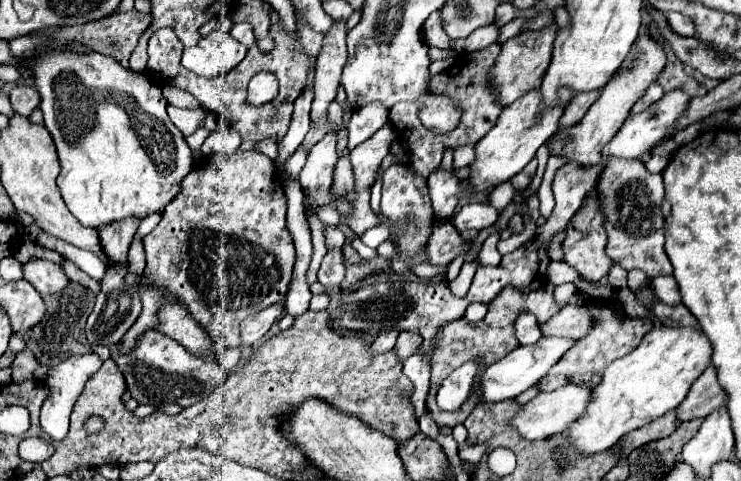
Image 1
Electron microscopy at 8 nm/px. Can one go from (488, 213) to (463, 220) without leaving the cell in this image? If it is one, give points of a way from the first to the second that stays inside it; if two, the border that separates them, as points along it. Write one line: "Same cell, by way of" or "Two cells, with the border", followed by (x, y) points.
Same cell, by way of (463, 219)

